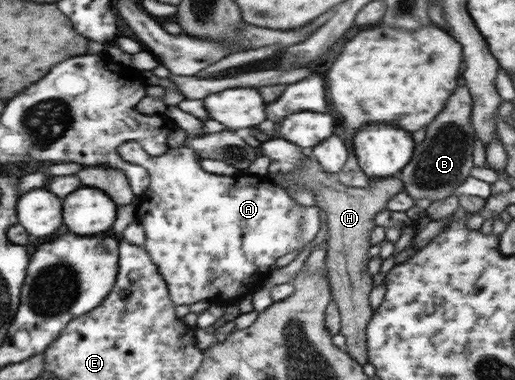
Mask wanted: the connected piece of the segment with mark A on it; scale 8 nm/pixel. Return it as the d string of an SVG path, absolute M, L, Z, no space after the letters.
M133 141L124 144L120 153L129 162L144 166L150 172L151 184L140 195L138 216L141 220L138 221L146 230L144 248L168 282L171 299L176 306L201 301L219 303L219 300L225 304L229 298L247 294L251 288L255 288L255 276L263 274L263 270L267 270L277 258L295 249L304 249L319 232L319 207L294 203L281 187L277 184L273 186L271 182L257 182L251 176L241 180L209 174L201 168L200 154L191 147L170 147L163 156L154 157Z

